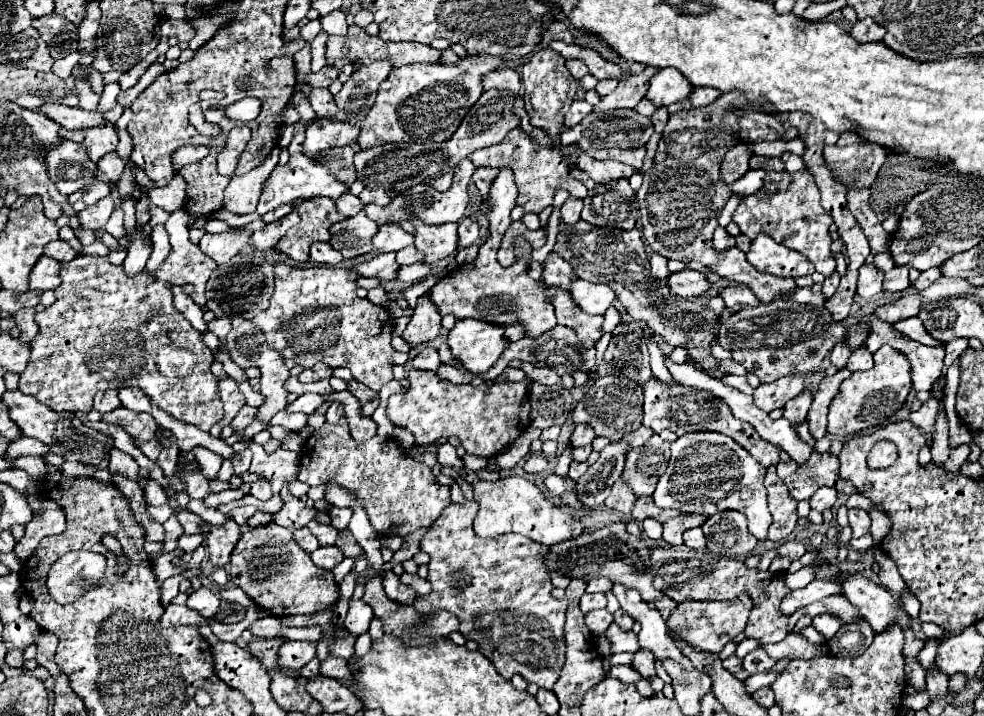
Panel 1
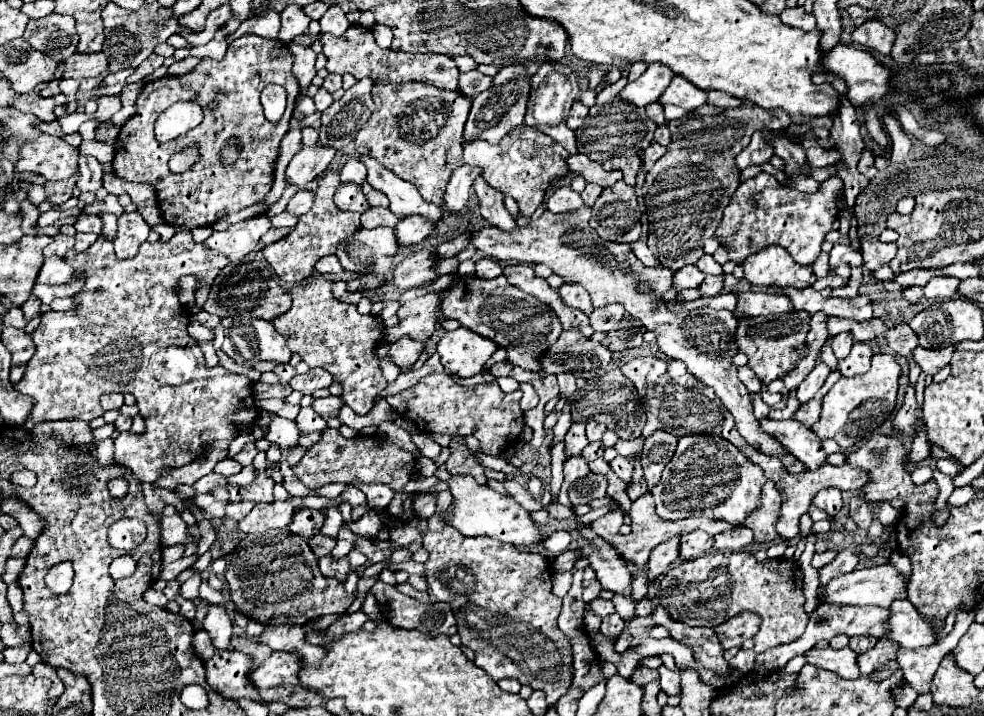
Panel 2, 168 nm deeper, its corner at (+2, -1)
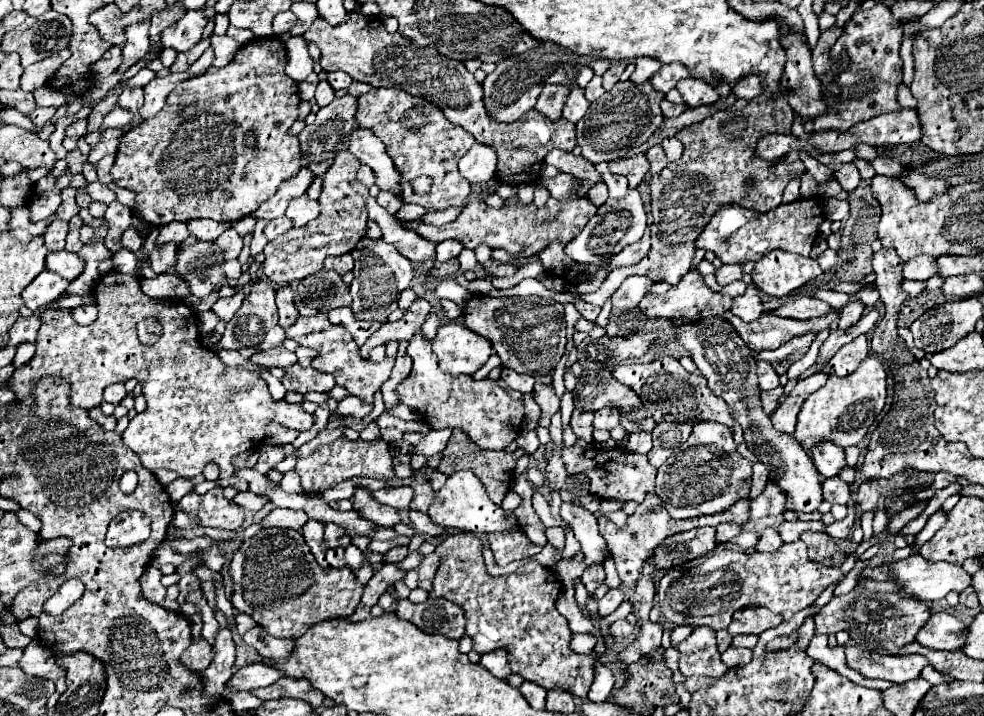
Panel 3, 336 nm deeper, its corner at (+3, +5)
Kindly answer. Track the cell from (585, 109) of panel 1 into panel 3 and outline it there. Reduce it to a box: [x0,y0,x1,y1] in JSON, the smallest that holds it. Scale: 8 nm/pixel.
[563,83,589,123]

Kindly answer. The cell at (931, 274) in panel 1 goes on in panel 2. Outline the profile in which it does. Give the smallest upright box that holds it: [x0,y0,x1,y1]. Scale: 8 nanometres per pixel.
[924,277,958,299]

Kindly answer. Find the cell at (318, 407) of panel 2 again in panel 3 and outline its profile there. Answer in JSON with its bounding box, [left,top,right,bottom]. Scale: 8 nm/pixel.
[337,397,373,419]

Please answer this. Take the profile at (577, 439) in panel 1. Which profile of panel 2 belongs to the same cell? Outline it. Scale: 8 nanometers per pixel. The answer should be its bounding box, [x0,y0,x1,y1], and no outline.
[586,421,606,441]

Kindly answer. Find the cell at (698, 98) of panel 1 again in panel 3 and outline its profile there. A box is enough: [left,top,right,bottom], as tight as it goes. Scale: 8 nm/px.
[733,75,763,99]

